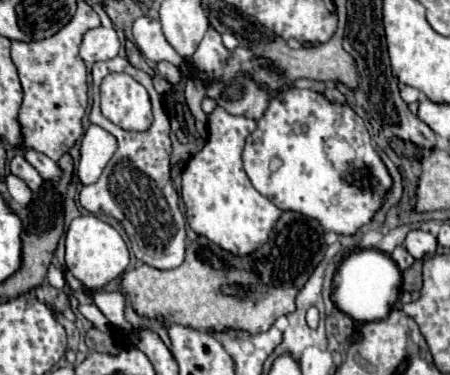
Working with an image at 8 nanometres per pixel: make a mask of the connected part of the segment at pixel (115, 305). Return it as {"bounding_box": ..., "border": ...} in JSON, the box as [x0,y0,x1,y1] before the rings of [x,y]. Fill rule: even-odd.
{"bounding_box":[94,292,130,330],"border":[[[96,292],[94,294],[94,304],[106,314],[108,322],[114,328],[126,328],[130,330],[130,322],[124,318],[124,304],[126,296],[122,292]]]}

